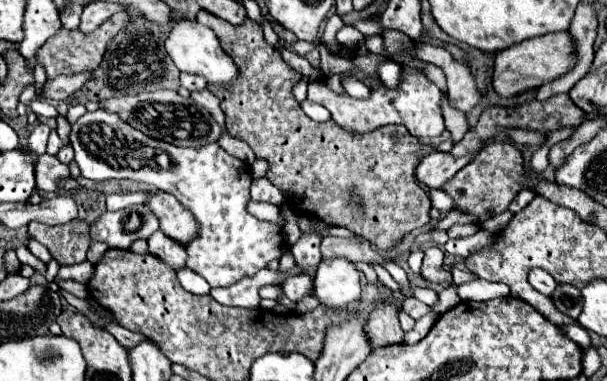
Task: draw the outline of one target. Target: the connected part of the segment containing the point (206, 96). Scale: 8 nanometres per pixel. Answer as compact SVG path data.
M202 90L202 92L192 92L192 100L204 108L210 110L210 114L214 114L214 120L218 122L218 126L226 126L226 118L224 118L224 112L220 110L218 106L218 98L214 94L210 94L208 90Z

